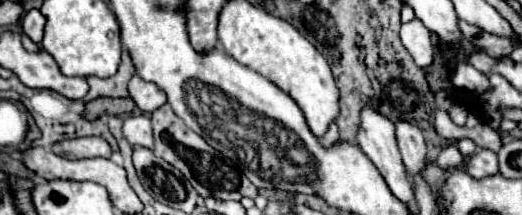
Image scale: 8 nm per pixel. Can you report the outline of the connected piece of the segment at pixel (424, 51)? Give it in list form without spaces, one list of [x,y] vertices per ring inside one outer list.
[[[420,19],[404,23],[400,29],[400,39],[418,67],[430,67],[434,61],[432,33],[424,27]]]

